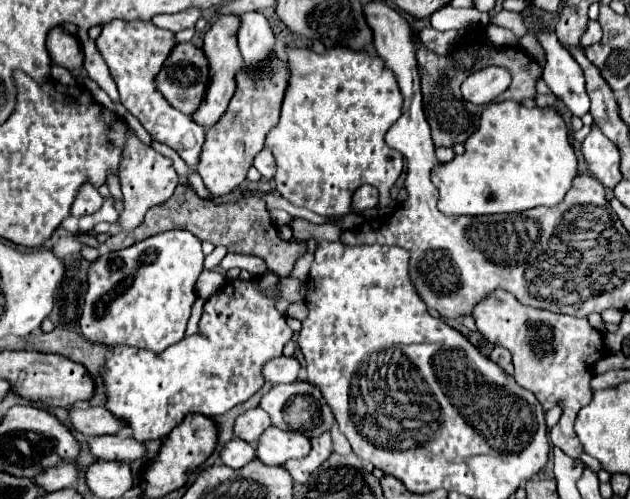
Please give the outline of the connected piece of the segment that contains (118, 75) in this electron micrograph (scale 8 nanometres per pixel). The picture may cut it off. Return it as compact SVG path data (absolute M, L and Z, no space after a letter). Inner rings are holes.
M113 20L107 22L101 30L101 36L97 38L97 50L101 52L103 60L109 66L109 72L119 88L121 104L143 124L143 128L159 142L171 146L191 168L199 164L201 146L205 142L205 130L193 122L191 116L179 112L177 108L169 106L165 98L155 88L153 80L169 56L171 48L177 44L173 32L155 28L151 20Z

